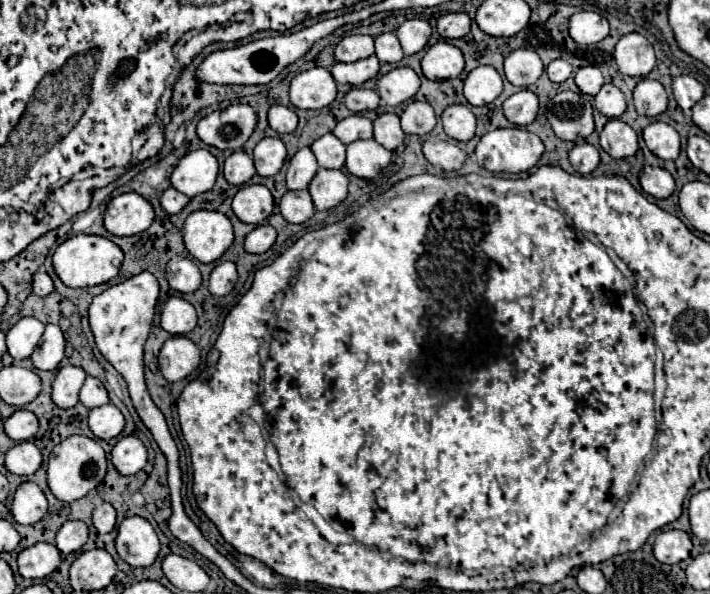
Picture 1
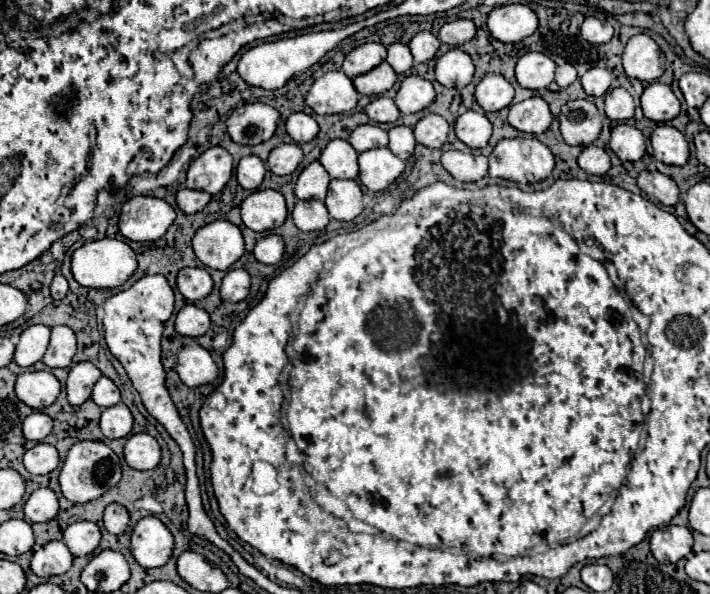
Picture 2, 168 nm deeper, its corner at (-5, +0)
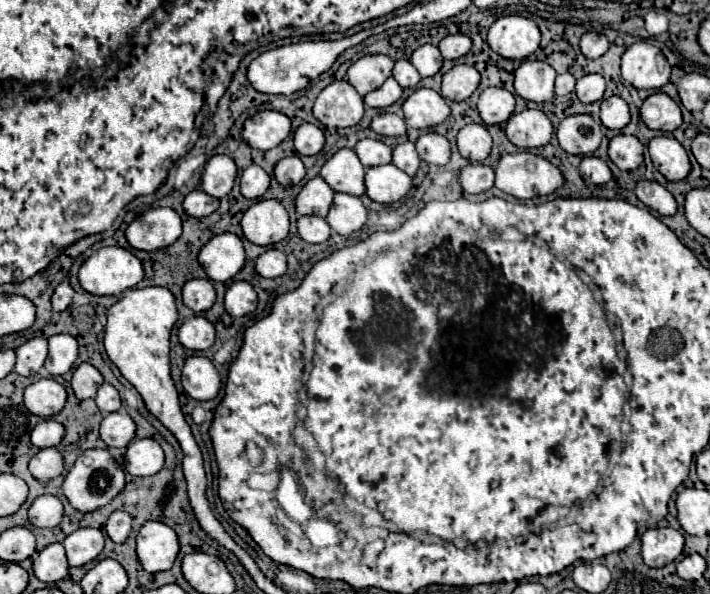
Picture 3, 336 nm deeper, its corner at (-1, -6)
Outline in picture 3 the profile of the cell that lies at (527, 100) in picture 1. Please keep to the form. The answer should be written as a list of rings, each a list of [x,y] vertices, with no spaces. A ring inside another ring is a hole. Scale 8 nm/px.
[[[524,110],[510,116],[506,136],[518,148],[540,148],[552,138],[552,124],[542,110]]]

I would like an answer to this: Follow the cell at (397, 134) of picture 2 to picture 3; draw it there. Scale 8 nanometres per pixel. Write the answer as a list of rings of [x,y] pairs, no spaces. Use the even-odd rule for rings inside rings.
[[[404,142],[394,148],[394,160],[392,164],[400,170],[404,170],[408,176],[416,176],[420,168],[420,156],[416,152],[416,146],[412,142]]]

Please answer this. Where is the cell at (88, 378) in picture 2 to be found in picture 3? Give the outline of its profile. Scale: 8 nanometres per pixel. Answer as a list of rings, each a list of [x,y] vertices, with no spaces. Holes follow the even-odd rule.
[[[80,364],[76,370],[74,370],[74,376],[72,376],[72,388],[74,388],[74,394],[84,400],[84,398],[94,398],[96,396],[96,390],[104,384],[104,378],[102,374],[92,366],[92,364]]]

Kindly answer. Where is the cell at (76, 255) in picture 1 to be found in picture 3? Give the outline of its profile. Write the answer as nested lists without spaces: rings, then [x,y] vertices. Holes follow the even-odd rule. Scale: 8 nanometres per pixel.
[[[118,246],[100,248],[80,268],[82,288],[94,296],[118,296],[144,278],[142,262]]]

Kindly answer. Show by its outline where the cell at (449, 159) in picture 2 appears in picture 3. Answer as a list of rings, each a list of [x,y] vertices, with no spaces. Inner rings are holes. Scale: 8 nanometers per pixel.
[[[468,164],[460,172],[460,184],[468,194],[482,194],[494,186],[494,170],[484,164]]]

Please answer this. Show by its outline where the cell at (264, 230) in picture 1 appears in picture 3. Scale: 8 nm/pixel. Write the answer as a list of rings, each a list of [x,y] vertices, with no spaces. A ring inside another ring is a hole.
[[[268,248],[258,260],[256,260],[256,270],[264,278],[280,278],[288,266],[286,266],[286,254],[278,248]]]

